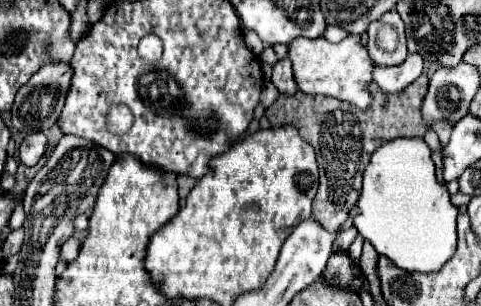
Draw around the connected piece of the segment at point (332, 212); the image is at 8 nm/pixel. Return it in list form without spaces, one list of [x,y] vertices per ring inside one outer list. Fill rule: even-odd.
[[[421,75],[407,89],[387,95],[377,87],[377,83],[371,81],[369,91],[373,99],[365,111],[339,99],[305,95],[301,91],[297,91],[293,97],[279,95],[277,101],[269,109],[265,109],[271,127],[293,125],[307,141],[311,141],[315,149],[319,165],[319,189],[313,199],[313,217],[323,229],[333,233],[337,229],[337,223],[347,221],[351,207],[359,199],[357,195],[363,169],[367,167],[367,157],[371,157],[371,153],[383,141],[395,137],[423,137],[427,133],[429,127],[423,125],[421,119],[421,101],[423,93],[427,93],[427,85],[427,75]]]

